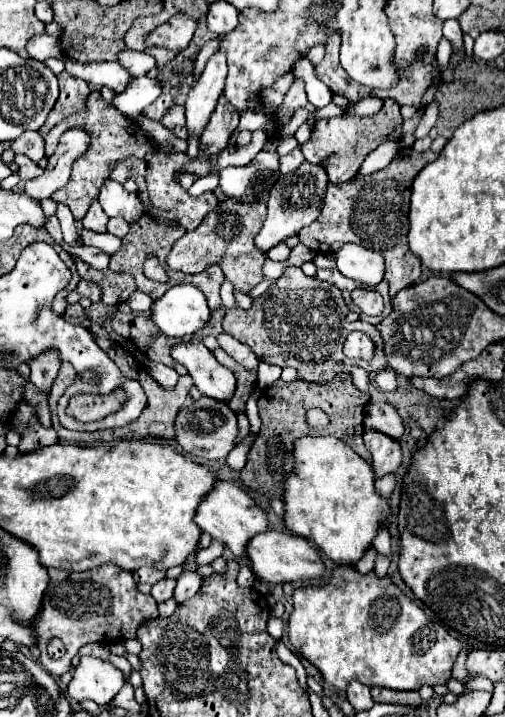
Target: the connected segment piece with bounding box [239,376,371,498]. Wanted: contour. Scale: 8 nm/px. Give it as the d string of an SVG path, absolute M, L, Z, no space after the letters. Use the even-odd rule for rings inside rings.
M349 376L343 378L335 378L335 382L327 382L327 384L313 384L313 382L305 382L305 380L295 380L295 382L283 382L277 380L273 386L269 386L257 406L259 406L259 416L261 416L261 432L247 456L247 464L245 468L239 472L239 480L241 486L245 490L255 490L263 496L271 496L271 498L283 498L283 488L287 478L291 476L293 468L295 468L295 458L293 458L293 444L297 438L303 436L311 436L317 434L315 428L307 426L305 422L305 412L309 408L321 408L329 414L331 418L331 426L327 428L327 434L337 434L345 444L349 444L361 458L371 460L371 454L367 452L367 448L363 446L363 424L357 424L357 418L363 420L363 408L369 402L369 394L363 394L361 390L355 388L355 384L351 382ZM339 420L347 420L347 424L335 424Z

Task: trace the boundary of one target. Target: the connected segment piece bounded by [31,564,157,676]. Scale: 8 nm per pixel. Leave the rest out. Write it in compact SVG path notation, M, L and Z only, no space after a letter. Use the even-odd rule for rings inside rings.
M113 564L99 566L89 572L71 572L71 570L49 570L49 586L43 596L39 614L33 618L31 634L41 650L39 662L53 676L69 672L73 656L83 644L89 642L115 642L135 638L135 630L145 620L157 618L157 602L151 594L141 594L133 582L131 572L125 572ZM59 638L65 644L65 656L51 660L47 656L47 642Z

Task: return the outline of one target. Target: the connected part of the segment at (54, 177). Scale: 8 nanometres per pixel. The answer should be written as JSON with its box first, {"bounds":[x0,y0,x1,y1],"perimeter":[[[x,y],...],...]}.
{"bounds":[25,128,89,202],"perimeter":[[[73,128],[65,132],[61,136],[59,148],[49,158],[45,172],[25,182],[25,194],[37,202],[49,198],[57,188],[61,188],[69,180],[73,162],[87,150],[87,146],[89,146],[89,136],[85,134],[85,130]]]}

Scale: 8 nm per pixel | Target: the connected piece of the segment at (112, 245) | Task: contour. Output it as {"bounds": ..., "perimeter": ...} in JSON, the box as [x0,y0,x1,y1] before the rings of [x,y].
{"bounds":[83,230,121,254],"perimeter":[[[83,230],[83,244],[87,246],[95,246],[99,250],[103,250],[105,254],[115,254],[115,250],[119,250],[121,246],[121,238],[105,232],[105,234],[93,234],[89,230]]]}

